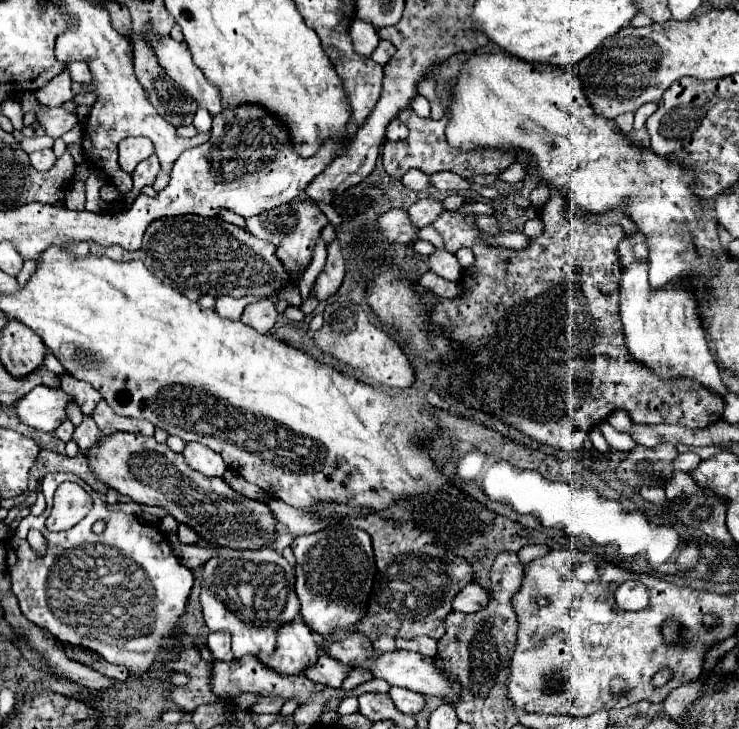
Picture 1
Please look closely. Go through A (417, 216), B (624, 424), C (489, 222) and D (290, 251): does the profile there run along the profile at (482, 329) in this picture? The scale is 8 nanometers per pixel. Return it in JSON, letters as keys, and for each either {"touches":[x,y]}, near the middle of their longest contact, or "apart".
{"A":{"touches":[438,217]},"B":{"touches":[620,411]},"C":{"touches":[477,226]},"D":"apart"}

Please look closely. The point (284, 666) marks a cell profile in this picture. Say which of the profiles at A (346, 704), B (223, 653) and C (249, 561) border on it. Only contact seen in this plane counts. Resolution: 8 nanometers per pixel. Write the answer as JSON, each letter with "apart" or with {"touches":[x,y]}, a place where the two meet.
{"A":"apart","B":"apart","C":{"touches":[275,638]}}

